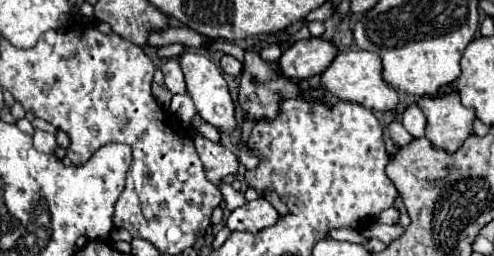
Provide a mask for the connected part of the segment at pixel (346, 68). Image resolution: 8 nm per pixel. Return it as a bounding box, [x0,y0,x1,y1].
[319,50,399,110]

